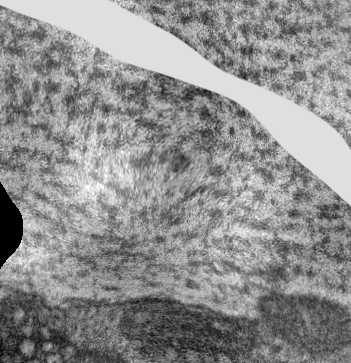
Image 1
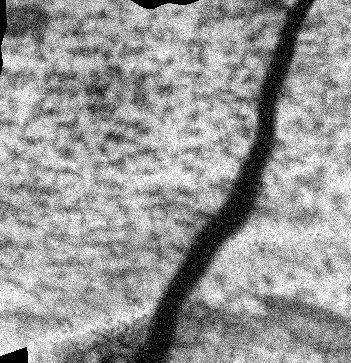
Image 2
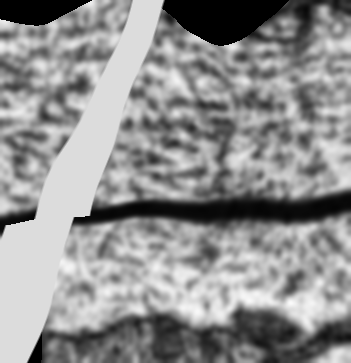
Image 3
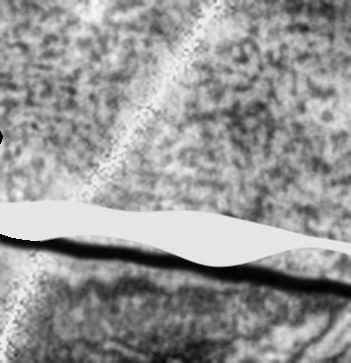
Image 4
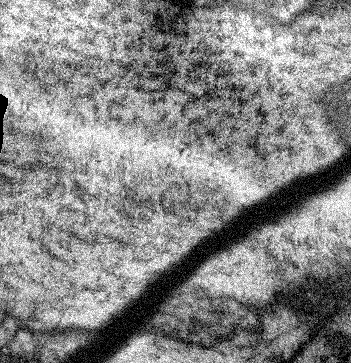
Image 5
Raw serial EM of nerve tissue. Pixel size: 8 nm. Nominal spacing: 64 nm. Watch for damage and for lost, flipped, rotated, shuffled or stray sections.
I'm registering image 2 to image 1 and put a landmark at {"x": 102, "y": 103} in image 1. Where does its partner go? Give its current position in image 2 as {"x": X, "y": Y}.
{"x": 124, "y": 137}

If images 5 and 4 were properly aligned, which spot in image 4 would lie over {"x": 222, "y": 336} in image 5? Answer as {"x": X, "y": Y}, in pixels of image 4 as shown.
{"x": 258, "y": 322}

